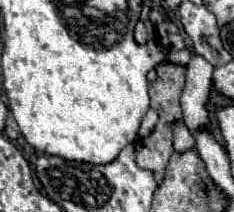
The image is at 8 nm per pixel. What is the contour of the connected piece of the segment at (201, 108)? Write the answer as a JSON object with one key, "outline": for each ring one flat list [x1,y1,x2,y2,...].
{"outline":[[191,54,187,64,187,84,181,94,181,108,183,108,183,122,195,134,199,126,209,130,209,112,205,110,209,90,211,90,211,74,213,66,199,54]]}

